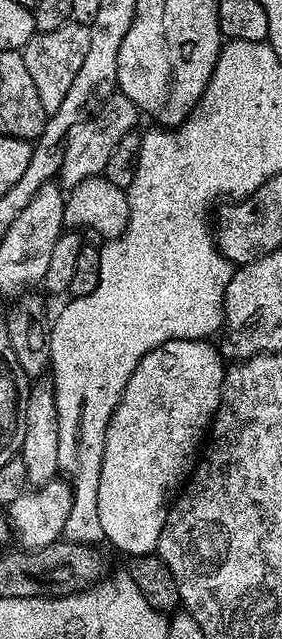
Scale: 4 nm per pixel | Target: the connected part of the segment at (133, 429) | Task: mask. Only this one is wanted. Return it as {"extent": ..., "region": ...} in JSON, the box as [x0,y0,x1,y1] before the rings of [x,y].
{"extent":[95,338,227,556],"region":[[[176,338],[147,352],[135,372],[131,372],[131,380],[127,380],[127,388],[123,388],[123,396],[107,424],[103,468],[95,484],[97,522],[106,540],[128,556],[156,551],[171,499],[183,480],[188,479],[210,433],[213,416],[221,403],[227,369],[220,349],[211,343],[203,338]]]}

